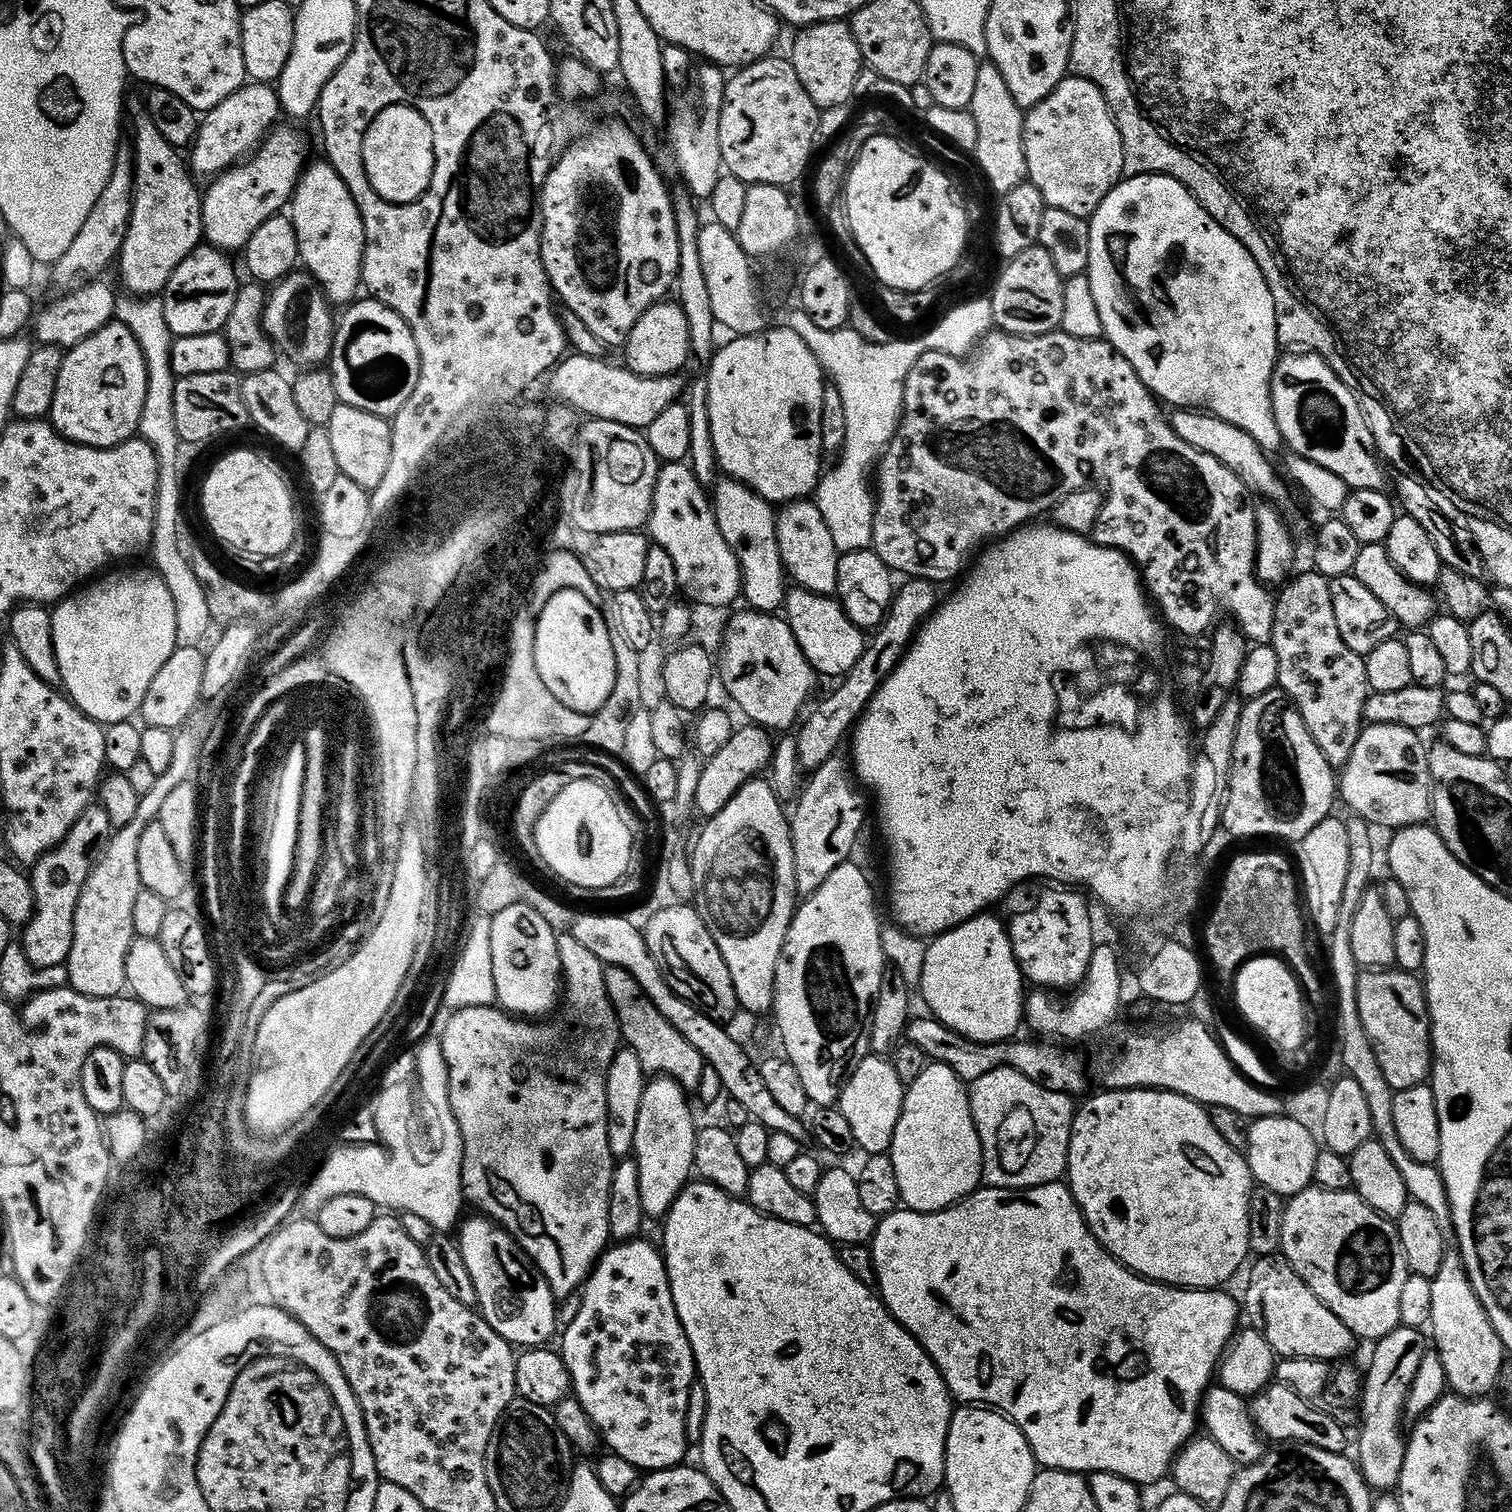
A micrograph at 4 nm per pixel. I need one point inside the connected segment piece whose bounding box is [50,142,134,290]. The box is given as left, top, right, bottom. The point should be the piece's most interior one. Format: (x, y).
(99, 239)

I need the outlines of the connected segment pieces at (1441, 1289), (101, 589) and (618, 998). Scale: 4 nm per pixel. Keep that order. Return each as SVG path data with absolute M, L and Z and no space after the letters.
M1448 1246L1444 1261L1438 1266L1438 1274L1430 1277L1430 1340L1434 1350L1442 1358L1442 1370L1448 1379L1447 1387L1455 1395L1469 1398L1484 1398L1496 1386L1498 1370L1504 1365L1506 1349L1498 1338L1478 1294L1470 1286L1470 1278L1460 1261L1459 1251Z
M136 568L133 572L109 571L104 574L109 574L109 576L101 575L91 582L85 583L83 587L65 596L63 600L59 601L51 609L54 654L58 658L60 684L68 699L101 726L135 717L139 713L142 698L146 698L146 686L150 686L150 682L154 679L154 674L158 674L158 670L162 670L162 662L166 662L166 658L170 658L170 654L178 647L176 642L176 623L174 622L174 598L170 598L170 590L166 590L166 582L162 582L162 578L156 571L145 568Z
M605 967L604 981L616 1021L620 1024L623 1043L634 1050L644 1073L668 1076L671 1080L677 1080L685 1090L695 1089L706 1067L702 1054L698 1054L698 1050L694 1050L694 1046L690 1046L690 1042L686 1042L686 1038L682 1038L682 1034L678 1034L678 1030L674 1030L674 1026L670 1026L662 1014L658 1014L658 1010L654 1010L629 972L621 968Z

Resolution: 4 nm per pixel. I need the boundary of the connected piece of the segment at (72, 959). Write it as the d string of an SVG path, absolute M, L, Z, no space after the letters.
M138 814L130 818L126 826L113 831L103 856L93 863L90 874L78 894L78 906L74 906L74 934L66 961L67 983L74 990L87 996L115 996L125 987L126 954L134 939L130 913L134 911L134 898L141 888L138 878L138 838L142 834L145 823L145 817Z

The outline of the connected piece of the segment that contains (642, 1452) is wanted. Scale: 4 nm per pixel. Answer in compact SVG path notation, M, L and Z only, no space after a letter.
M644 1239L621 1240L601 1252L582 1285L580 1305L564 1337L563 1332L559 1337L558 1351L568 1371L571 1395L588 1415L603 1447L626 1459L636 1469L655 1470L679 1465L684 1451L690 1448L686 1436L686 1408L697 1374L686 1330L682 1330L678 1310L674 1310L661 1249Z

